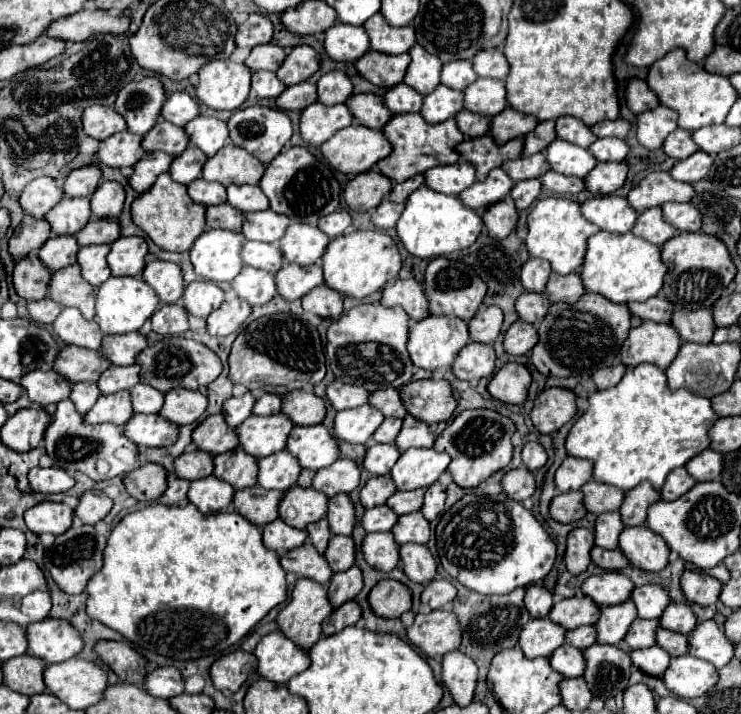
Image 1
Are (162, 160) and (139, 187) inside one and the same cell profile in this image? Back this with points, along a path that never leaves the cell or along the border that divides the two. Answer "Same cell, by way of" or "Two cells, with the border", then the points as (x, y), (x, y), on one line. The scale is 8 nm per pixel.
Same cell, by way of (144, 169)

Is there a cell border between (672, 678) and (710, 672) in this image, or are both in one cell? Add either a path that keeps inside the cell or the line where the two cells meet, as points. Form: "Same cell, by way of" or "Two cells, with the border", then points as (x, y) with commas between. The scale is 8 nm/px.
Same cell, by way of (688, 681)

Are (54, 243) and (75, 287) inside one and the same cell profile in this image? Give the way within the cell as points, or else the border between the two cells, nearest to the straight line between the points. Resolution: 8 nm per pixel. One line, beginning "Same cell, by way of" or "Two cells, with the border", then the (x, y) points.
Two cells, with the border (51, 272), (57, 271), (58, 269), (63, 269), (64, 267), (69, 267), (70, 265), (77, 264)

